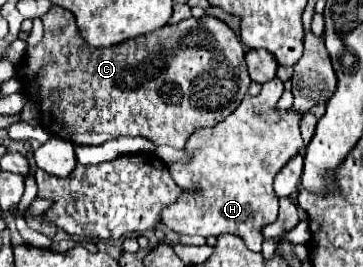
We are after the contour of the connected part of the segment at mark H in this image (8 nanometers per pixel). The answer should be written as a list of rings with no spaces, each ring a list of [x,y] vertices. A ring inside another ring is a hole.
[[[271,79],[263,83],[263,89],[259,97],[245,97],[225,121],[217,123],[215,127],[205,127],[197,129],[189,141],[187,147],[195,151],[191,163],[181,165],[173,163],[169,165],[169,173],[175,179],[177,185],[181,185],[183,193],[181,197],[165,207],[161,211],[161,221],[175,233],[187,233],[187,235],[201,235],[201,237],[217,237],[221,233],[233,233],[243,237],[243,241],[249,245],[253,251],[261,251],[261,227],[267,223],[273,223],[277,219],[279,211],[279,199],[273,191],[273,179],[277,171],[289,161],[289,157],[301,153],[305,149],[301,133],[299,133],[299,121],[301,115],[287,109],[287,111],[277,111],[275,103],[283,95],[283,83],[281,79]]]

